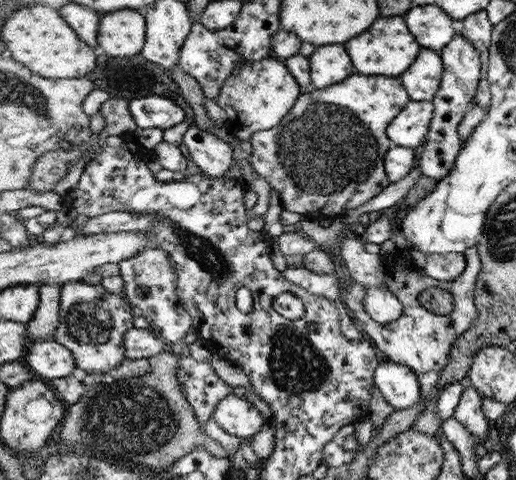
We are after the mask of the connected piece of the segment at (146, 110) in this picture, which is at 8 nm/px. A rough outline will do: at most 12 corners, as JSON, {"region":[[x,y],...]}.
{"region":[[137,98],[131,111],[141,128],[169,130],[187,120],[173,100]]}

